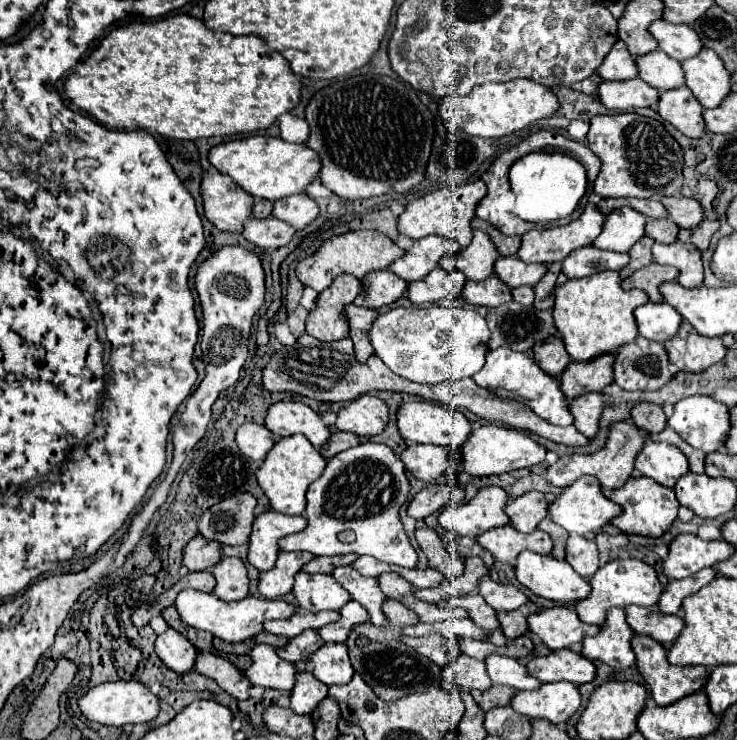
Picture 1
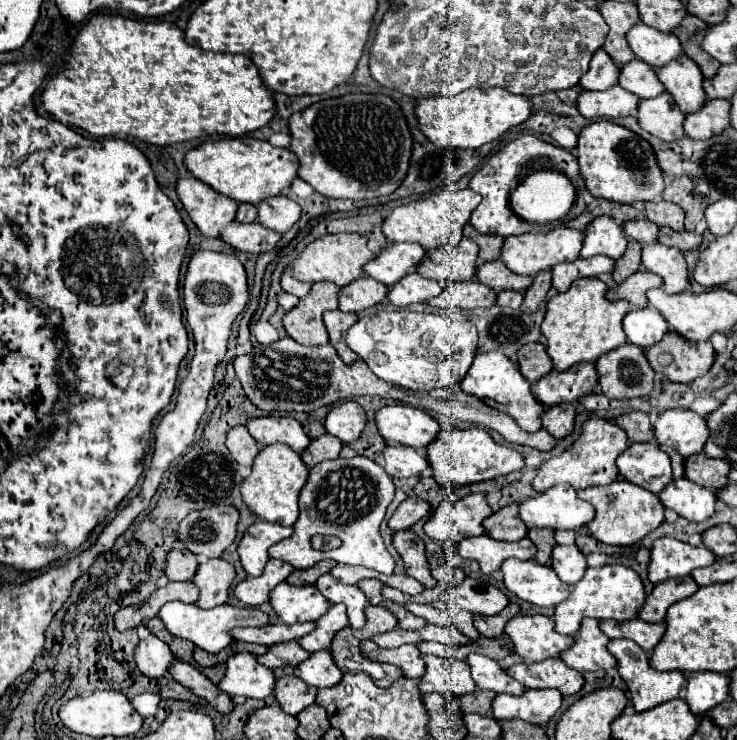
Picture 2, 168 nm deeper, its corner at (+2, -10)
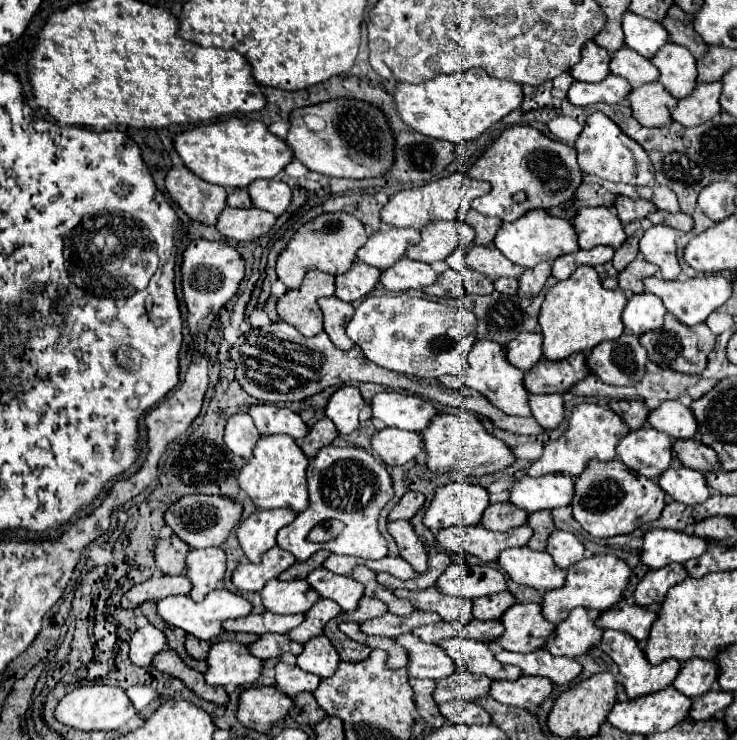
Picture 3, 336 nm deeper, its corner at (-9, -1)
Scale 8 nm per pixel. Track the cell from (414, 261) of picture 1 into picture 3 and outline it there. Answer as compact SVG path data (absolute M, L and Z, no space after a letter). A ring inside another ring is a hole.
M388 228L372 234L368 240L370 242L360 248L358 260L378 270L388 270L406 256L408 248L420 242L420 232L412 228Z

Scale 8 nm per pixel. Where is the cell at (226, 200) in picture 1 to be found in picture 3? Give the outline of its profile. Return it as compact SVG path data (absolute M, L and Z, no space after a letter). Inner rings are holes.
M176 166L168 172L166 188L192 220L210 226L218 224L218 216L228 200L226 188L196 178L196 174L186 166Z

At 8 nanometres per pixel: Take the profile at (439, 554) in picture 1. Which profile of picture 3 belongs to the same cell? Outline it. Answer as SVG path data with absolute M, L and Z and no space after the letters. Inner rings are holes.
M396 520L388 522L388 532L394 536L400 548L400 556L410 562L418 574L424 574L428 570L428 552L414 526L408 520Z

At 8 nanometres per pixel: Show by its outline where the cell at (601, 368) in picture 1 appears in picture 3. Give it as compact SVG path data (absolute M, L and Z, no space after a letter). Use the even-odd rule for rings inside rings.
M572 354L564 362L540 360L530 372L526 372L526 386L530 394L564 394L574 384L590 374L584 354Z

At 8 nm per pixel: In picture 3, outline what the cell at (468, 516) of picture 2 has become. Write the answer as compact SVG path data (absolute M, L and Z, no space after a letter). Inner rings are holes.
M450 482L436 490L434 500L424 514L424 524L434 532L456 524L478 524L488 504L490 496L482 486Z

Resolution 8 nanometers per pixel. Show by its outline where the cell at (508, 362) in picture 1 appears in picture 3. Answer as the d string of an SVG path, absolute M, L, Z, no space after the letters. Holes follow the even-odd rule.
M478 340L476 346L472 346L472 354L468 358L468 370L464 374L458 376L458 380L462 380L468 388L482 392L496 408L504 410L506 414L514 414L514 416L532 416L532 410L528 406L528 398L530 392L524 388L524 370L516 368L512 362L508 362L506 356L506 348L496 344L496 342L484 342Z

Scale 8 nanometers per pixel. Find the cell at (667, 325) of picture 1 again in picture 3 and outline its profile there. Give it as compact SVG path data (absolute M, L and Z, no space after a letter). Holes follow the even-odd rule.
M632 294L624 308L622 320L628 332L640 336L652 330L660 330L664 326L666 312L666 306L654 294Z

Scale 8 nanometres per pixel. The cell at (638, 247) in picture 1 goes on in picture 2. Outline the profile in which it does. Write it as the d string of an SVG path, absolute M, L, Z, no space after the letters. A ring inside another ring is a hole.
M629 241L627 251L623 253L623 257L619 257L615 261L615 269L613 269L613 279L615 283L623 283L629 275L633 275L637 269L641 267L641 243L637 241Z

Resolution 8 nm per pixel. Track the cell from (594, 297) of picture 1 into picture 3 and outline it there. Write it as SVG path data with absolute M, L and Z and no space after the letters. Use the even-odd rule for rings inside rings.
M580 266L568 280L558 282L546 292L540 310L540 326L544 336L544 358L564 360L576 352L590 352L604 340L616 340L624 332L622 310L628 294L620 288L606 290L592 266Z

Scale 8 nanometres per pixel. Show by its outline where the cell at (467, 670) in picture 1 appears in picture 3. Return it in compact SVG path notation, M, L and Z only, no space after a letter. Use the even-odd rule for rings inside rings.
M404 634L404 636L396 638L396 642L400 646L404 646L410 654L410 664L408 664L410 678L442 680L458 670L452 664L452 658L436 644L428 644L412 634Z

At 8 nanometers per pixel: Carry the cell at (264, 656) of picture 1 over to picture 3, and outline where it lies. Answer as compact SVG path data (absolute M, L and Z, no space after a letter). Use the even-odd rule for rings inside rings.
M216 642L212 648L210 648L210 654L206 658L208 662L208 670L204 672L204 678L208 684L212 686L228 686L228 684L234 684L234 686L254 686L260 676L264 674L264 660L256 658L246 644L238 644L238 642Z

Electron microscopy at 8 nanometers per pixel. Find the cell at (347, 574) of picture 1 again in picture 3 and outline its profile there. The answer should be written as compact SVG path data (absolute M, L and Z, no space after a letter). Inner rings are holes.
M326 568L314 570L306 580L314 590L318 590L322 598L336 600L344 612L354 612L360 604L360 598L364 596L364 586L360 582L350 576L338 576Z

